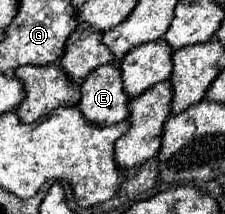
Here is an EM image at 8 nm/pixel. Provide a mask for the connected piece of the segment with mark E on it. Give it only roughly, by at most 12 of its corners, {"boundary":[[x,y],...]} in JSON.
{"boundary":[[102,65],[82,83],[88,123],[128,119],[120,67]]}

